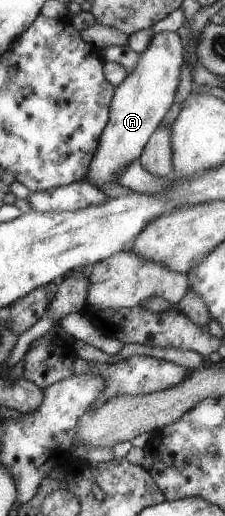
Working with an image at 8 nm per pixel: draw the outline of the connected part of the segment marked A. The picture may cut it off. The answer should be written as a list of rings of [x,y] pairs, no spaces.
[[[167,30],[155,33],[149,48],[140,55],[137,69],[116,87],[109,123],[101,133],[100,144],[89,165],[86,181],[97,188],[104,183],[115,183],[123,170],[140,159],[145,145],[161,125],[176,97],[180,65],[186,57],[183,39],[176,32]]]

